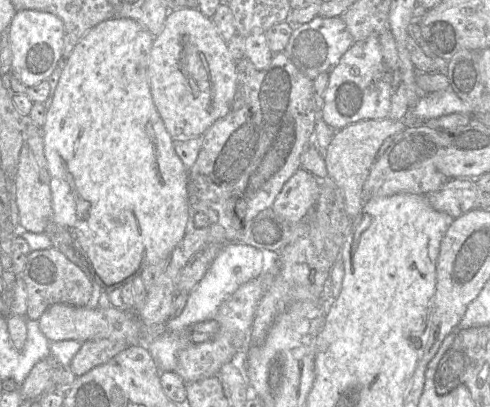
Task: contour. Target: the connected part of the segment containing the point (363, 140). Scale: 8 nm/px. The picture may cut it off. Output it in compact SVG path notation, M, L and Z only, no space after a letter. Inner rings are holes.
M453 113L428 120L408 120L407 115L402 120L391 120L389 118L360 120L337 130L324 152L324 159L328 178L334 181L343 194L347 215L354 218L362 210L364 205L363 185L376 160L377 152L386 138L394 136L412 125L425 125L441 130L454 129L468 125L471 117L473 115Z

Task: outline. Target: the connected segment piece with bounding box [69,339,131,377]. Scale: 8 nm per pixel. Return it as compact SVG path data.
M89 340L82 343L81 348L75 354L69 366L77 377L84 375L93 368L107 363L129 346L131 345L118 340Z

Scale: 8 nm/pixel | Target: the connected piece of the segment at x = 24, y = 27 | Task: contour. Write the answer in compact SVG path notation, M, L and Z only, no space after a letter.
M32 9L19 10L10 23L7 36L12 50L12 73L28 87L47 80L62 58L63 21L49 12Z

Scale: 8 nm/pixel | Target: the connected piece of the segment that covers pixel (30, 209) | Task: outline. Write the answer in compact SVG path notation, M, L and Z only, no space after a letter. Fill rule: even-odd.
M36 134L23 143L15 177L15 188L20 229L38 234L44 233L47 225L53 222L53 210L51 178L44 153L44 140L42 134Z

